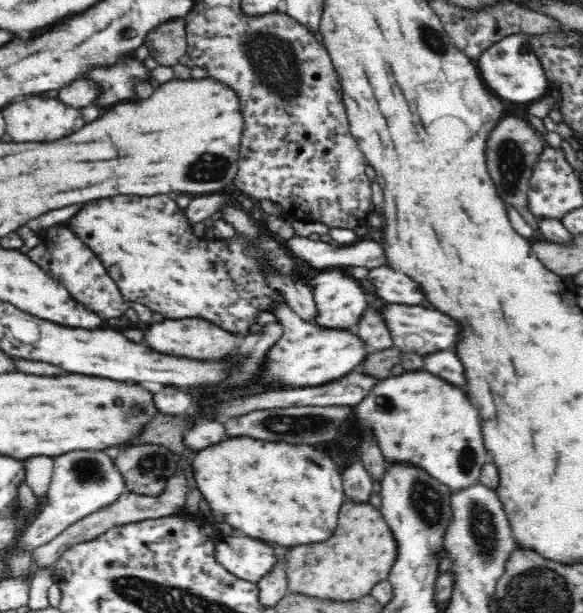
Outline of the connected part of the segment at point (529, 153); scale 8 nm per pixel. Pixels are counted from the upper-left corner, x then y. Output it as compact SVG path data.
M508 117L498 121L486 138L487 170L496 186L497 193L507 206L514 207L522 218L536 229L536 239L538 239L540 235L537 233L539 229L537 229L536 216L528 208L528 191L534 165L547 145L545 137L526 120Z

